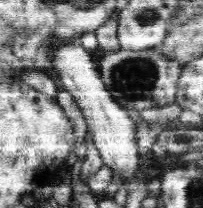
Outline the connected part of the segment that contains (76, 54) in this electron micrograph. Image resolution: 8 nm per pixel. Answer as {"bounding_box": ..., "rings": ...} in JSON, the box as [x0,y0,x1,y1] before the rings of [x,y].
{"bounding_box":[54,40,140,179],"rings":[[[79,40],[74,43],[64,43],[54,49],[55,69],[59,76],[56,78],[58,85],[70,92],[76,105],[82,110],[88,127],[92,143],[99,151],[104,165],[114,167],[112,173],[122,173],[128,179],[136,175],[136,169],[140,167],[138,157],[138,145],[136,145],[137,123],[134,123],[125,107],[122,107],[104,85],[98,66],[92,61],[90,52],[86,51]]]}

